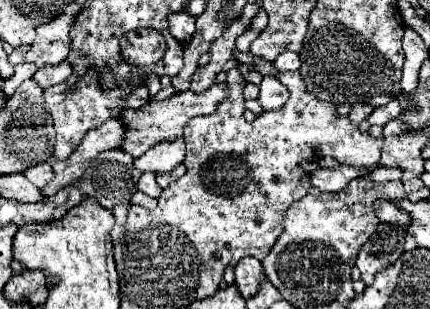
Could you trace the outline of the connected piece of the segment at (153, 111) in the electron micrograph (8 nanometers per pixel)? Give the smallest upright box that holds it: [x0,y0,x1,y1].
[121,84,229,158]

